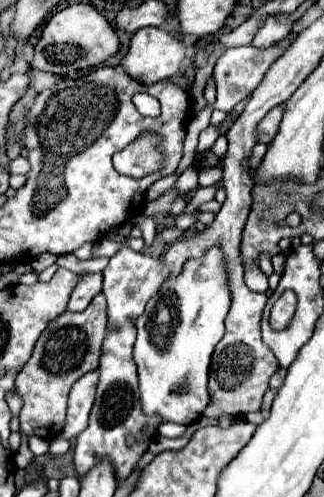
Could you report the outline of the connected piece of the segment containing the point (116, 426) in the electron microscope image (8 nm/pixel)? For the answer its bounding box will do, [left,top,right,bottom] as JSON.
[75,246,169,480]

